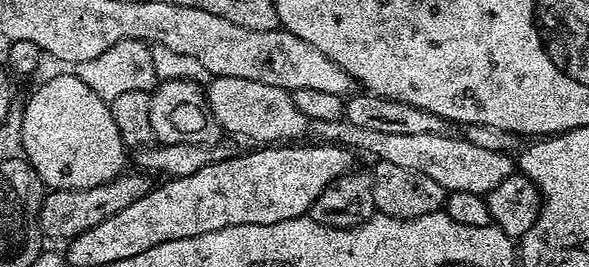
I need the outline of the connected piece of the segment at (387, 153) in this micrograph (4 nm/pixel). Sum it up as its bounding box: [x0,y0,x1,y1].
[207,76,516,196]

